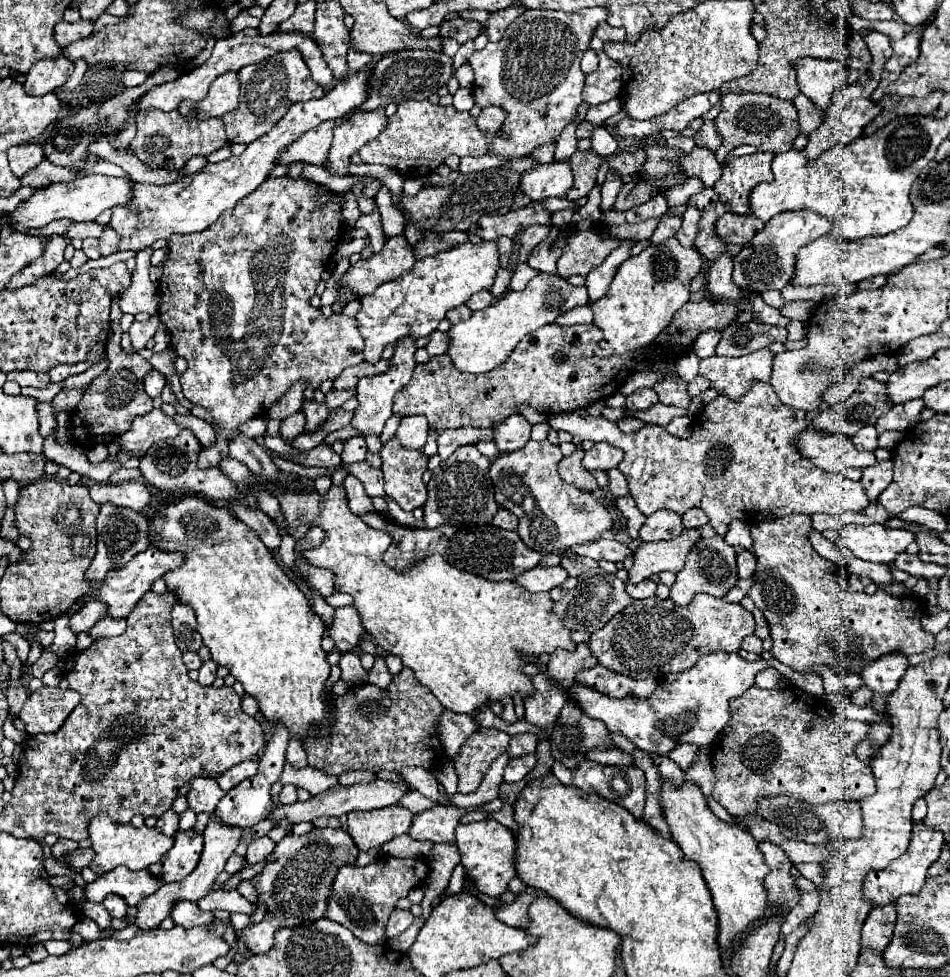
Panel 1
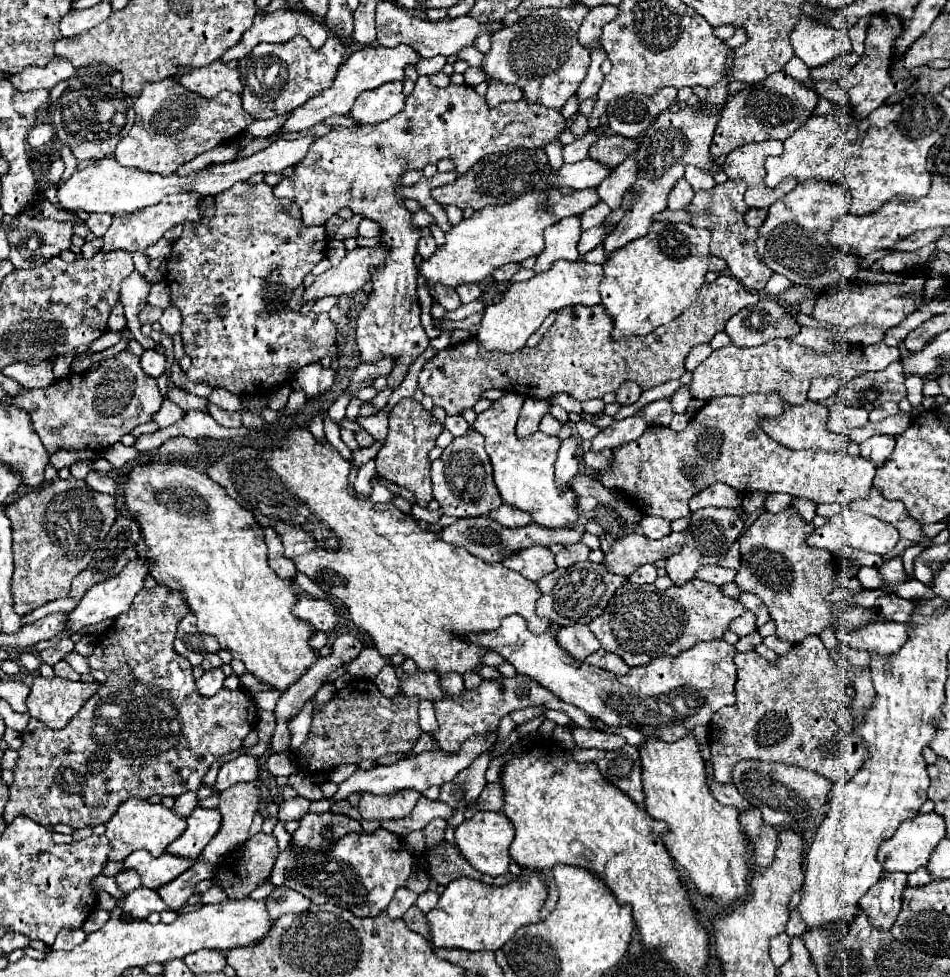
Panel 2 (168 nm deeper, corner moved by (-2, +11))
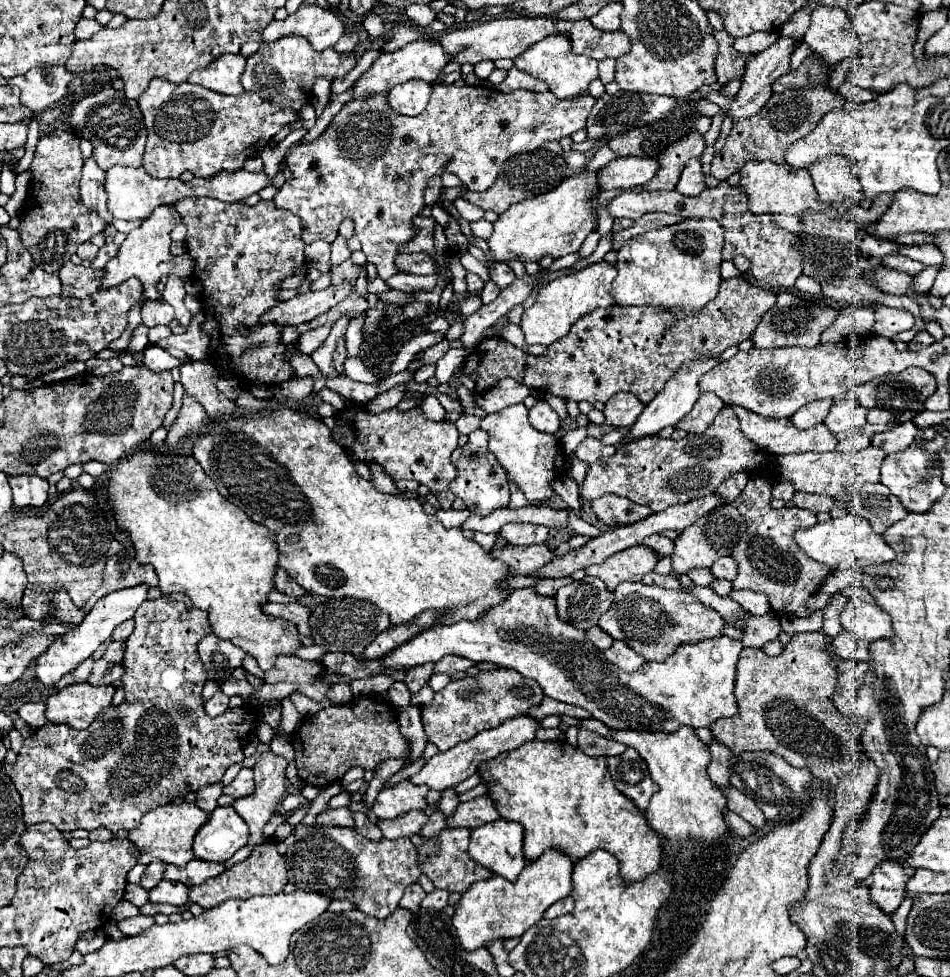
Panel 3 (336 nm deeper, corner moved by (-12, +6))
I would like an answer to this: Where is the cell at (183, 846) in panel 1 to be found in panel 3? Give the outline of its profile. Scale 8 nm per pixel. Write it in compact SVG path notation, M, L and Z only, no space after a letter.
M231 806L215 808L195 836L193 854L201 860L225 862L247 844L247 836L247 824Z

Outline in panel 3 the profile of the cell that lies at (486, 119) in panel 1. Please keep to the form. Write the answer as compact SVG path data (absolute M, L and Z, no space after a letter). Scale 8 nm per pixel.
M511 68L511 70L507 70L505 80L503 80L501 84L497 84L497 90L499 90L499 92L507 92L507 94L513 92L513 90L545 92L547 86L545 86L545 82L541 82L541 80L537 80L537 78L533 78L533 76L521 72L521 70L517 70L517 68Z

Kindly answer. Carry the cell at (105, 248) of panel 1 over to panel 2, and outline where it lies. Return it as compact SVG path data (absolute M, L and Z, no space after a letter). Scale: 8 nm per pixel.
M90 213L85 220L90 231L97 237L102 237L112 222L113 216L108 213Z

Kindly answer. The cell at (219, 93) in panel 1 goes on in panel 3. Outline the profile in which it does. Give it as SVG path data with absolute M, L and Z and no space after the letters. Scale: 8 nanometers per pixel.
M223 54L215 62L211 62L209 68L193 72L187 82L219 94L239 96L243 92L243 86L239 80L243 70L245 70L245 58L235 54Z

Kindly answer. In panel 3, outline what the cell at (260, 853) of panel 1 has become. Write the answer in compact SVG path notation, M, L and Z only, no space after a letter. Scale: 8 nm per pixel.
M265 840L251 850L249 858L245 858L243 862L225 870L221 876L209 878L199 886L191 886L189 888L189 900L203 906L203 908L213 908L213 906L223 904L229 898L245 900L245 898L251 898L255 894L279 894L285 884L287 884L285 856L281 856L277 852L277 842L275 840Z

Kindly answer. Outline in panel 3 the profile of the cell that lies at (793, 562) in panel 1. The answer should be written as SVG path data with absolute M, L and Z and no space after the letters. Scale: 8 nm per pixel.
M751 478L747 488L735 500L737 510L747 522L747 532L733 548L731 556L739 564L739 574L733 580L735 590L753 590L763 592L769 598L769 604L775 614L779 616L797 616L809 618L807 600L819 592L821 584L829 576L829 568L825 564L817 564L817 560L809 560L805 552L793 540L797 528L811 528L817 524L817 516L803 508L771 508L771 482L763 478Z

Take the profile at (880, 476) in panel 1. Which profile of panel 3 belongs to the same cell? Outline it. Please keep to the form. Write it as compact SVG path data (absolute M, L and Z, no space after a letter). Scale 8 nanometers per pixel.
M907 420L899 428L875 434L873 440L871 440L871 444L877 446L877 448L881 448L885 454L901 452L901 450L909 448L909 444L913 444L913 440L917 438L917 432L919 432L919 428L913 424L913 420Z

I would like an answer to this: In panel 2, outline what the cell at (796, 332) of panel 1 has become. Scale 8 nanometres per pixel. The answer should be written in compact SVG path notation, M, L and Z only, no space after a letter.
M833 377L833 379L813 379L811 389L809 389L809 393L807 393L807 399L821 403L821 401L829 399L829 397L837 391L839 385L841 385L841 381L835 379L835 377Z

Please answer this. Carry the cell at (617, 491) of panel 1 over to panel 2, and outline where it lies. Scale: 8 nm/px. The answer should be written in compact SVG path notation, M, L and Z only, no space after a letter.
M603 449L603 451L585 451L583 453L583 461L587 467L595 469L595 471L603 471L609 463L611 463L611 451L609 449Z

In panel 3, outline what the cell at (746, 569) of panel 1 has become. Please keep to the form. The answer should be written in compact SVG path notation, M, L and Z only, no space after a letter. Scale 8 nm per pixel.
M723 556L719 558L713 566L711 566L711 572L717 576L717 578L725 578L725 580L735 580L737 578L737 562L731 558L731 556Z

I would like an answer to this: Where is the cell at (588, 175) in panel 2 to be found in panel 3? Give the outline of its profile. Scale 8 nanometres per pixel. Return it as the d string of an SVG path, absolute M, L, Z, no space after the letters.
M615 158L597 172L599 192L615 188L633 188L651 180L659 164L653 158Z

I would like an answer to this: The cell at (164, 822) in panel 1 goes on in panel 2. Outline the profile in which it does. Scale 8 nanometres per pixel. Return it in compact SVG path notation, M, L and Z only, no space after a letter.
M187 791L187 793L183 793L183 795L179 795L175 799L175 807L173 809L175 809L175 813L179 813L183 817L189 817L197 805L199 805L197 791Z

